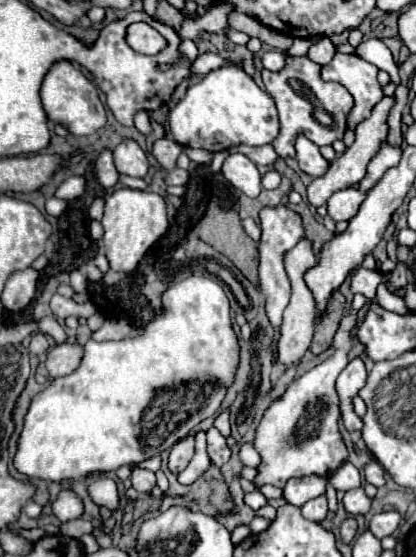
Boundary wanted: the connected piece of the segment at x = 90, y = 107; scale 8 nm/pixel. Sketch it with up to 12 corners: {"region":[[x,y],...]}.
{"region":[[72,62],[44,78],[42,104],[76,136],[106,124],[96,86]]}

